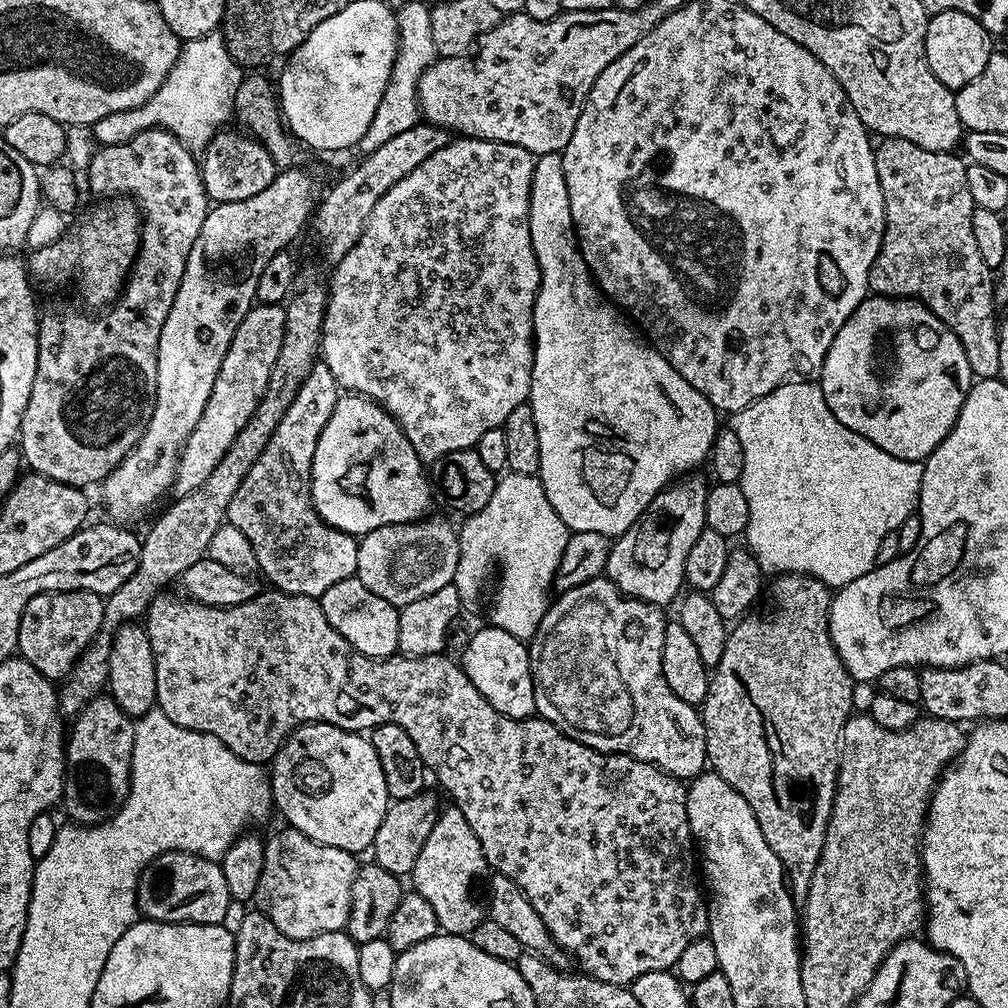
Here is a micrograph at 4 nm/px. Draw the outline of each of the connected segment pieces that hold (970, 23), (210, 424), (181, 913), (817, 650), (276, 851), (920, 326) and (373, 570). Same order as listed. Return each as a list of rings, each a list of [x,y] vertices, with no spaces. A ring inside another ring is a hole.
[[[958,10],[938,12],[928,22],[928,33],[924,39],[926,62],[942,86],[958,90],[974,82],[974,78],[986,70],[986,62],[990,62],[994,51],[992,40],[989,32],[974,18],[970,18],[970,14],[962,14]]]
[[[256,304],[246,314],[246,318],[242,318],[226,350],[226,358],[222,358],[218,378],[214,378],[214,390],[206,402],[206,410],[202,410],[198,426],[194,426],[184,449],[180,452],[174,483],[176,496],[185,496],[198,490],[198,486],[202,486],[206,478],[210,478],[214,466],[222,462],[226,450],[230,450],[234,438],[238,438],[242,426],[250,422],[258,402],[266,394],[274,362],[278,362],[283,333],[284,308],[281,305]]]
[[[167,852],[150,861],[136,887],[136,906],[139,915],[146,920],[171,924],[224,924],[228,904],[232,903],[230,890],[226,890],[226,874],[222,874],[219,863],[193,852]]]
[[[796,572],[777,575],[773,580],[776,581],[772,584],[772,612],[766,613],[765,616],[749,615],[747,618],[741,619],[735,625],[737,628],[733,627],[729,631],[726,650],[722,650],[722,658],[715,668],[711,669],[708,678],[708,693],[702,705],[704,737],[708,751],[707,763],[710,765],[711,771],[717,772],[722,779],[730,782],[730,786],[734,786],[734,790],[738,790],[738,794],[742,794],[742,798],[746,798],[750,810],[754,810],[754,818],[758,818],[762,838],[766,838],[770,850],[774,850],[778,862],[784,868],[786,883],[792,894],[792,903],[803,906],[808,897],[810,882],[814,878],[814,870],[818,866],[818,858],[822,854],[828,819],[836,797],[836,776],[840,773],[840,749],[844,735],[844,723],[854,712],[854,708],[852,708],[854,681],[852,675],[846,670],[846,666],[842,666],[842,658],[838,658],[838,650],[834,650],[830,638],[828,611],[832,605],[833,593],[829,588],[813,576],[799,576]]]
[[[295,830],[280,832],[267,837],[264,845],[262,878],[258,878],[258,890],[254,897],[255,907],[286,934],[286,938],[314,938],[327,932],[342,932],[348,927],[350,914],[350,886],[356,877],[358,860],[353,853],[338,850],[334,846],[319,844],[306,834]]]
[[[872,294],[838,330],[818,373],[818,383],[842,426],[862,434],[894,458],[923,462],[950,434],[974,377],[960,339],[925,304],[911,298]]]
[[[425,518],[410,524],[387,524],[360,540],[356,576],[378,598],[403,606],[453,583],[459,558],[457,529],[444,520]]]

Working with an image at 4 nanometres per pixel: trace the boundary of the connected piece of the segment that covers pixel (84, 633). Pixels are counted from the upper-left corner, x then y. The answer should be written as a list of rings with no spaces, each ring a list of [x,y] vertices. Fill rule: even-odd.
[[[43,592],[22,610],[16,646],[19,655],[47,680],[63,681],[76,659],[85,652],[104,627],[105,597],[93,592]]]

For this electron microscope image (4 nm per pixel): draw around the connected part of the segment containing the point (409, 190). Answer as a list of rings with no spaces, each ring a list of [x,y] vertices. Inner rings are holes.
[[[456,138],[442,150],[430,154],[406,178],[394,182],[366,218],[362,234],[358,242],[341,260],[335,261],[332,280],[327,281],[328,305],[322,326],[320,339],[320,356],[322,363],[334,374],[337,385],[349,393],[366,396],[375,404],[380,404],[400,424],[406,434],[410,446],[425,462],[435,462],[441,456],[454,450],[475,448],[478,438],[491,428],[503,428],[506,418],[518,410],[518,406],[529,403],[532,394],[532,378],[526,367],[526,354],[534,347],[532,339],[532,311],[536,295],[540,289],[540,267],[534,254],[534,246],[530,238],[530,186],[534,178],[536,156],[522,146],[514,146],[497,140],[474,140]],[[368,340],[496,340],[496,348],[380,348],[380,356],[372,352],[372,360],[368,360],[368,352],[364,352],[364,344]]]

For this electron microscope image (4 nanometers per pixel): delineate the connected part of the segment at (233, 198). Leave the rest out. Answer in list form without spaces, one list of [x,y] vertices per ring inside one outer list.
[[[221,130],[213,137],[205,146],[199,161],[204,189],[209,201],[216,204],[242,202],[242,198],[254,198],[254,194],[262,194],[262,190],[266,190],[266,186],[274,182],[278,171],[266,146],[259,140],[240,130],[228,131]]]

